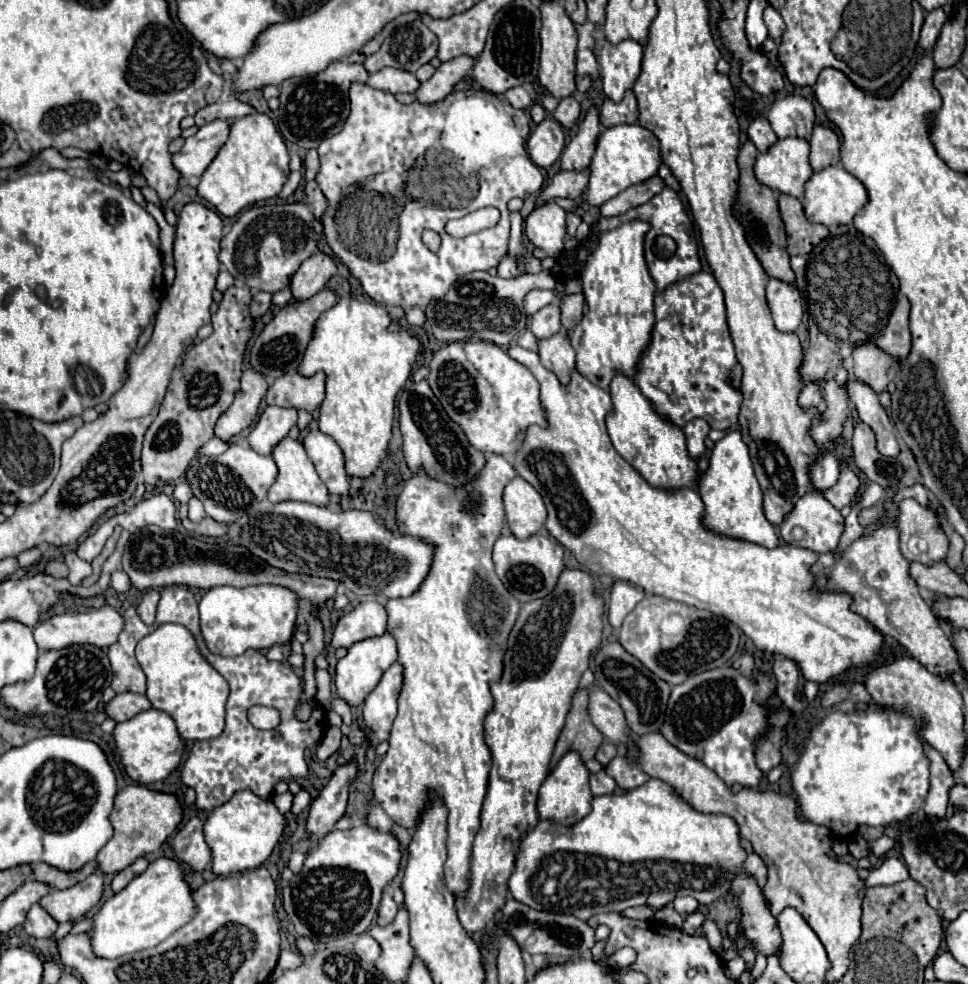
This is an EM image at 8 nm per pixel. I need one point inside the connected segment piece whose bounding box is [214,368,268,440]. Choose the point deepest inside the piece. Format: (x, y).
(241, 414)

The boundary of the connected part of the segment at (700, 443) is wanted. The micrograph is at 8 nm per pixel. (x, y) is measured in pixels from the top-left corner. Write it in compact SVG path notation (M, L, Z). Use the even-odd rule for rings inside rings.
M694 418L690 420L686 426L684 426L684 434L686 434L686 446L688 446L688 452L692 458L698 458L706 446L704 446L704 438L708 436L708 422L702 420L702 418Z

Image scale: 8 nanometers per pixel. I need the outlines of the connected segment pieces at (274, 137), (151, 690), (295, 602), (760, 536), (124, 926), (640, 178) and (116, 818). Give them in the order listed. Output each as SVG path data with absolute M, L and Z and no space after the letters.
M254 112L230 124L230 136L202 174L198 194L212 204L216 212L232 218L250 204L278 196L290 176L288 164L290 154L274 122L266 114Z
M162 624L136 646L136 658L148 678L146 696L152 708L170 714L184 740L216 738L224 728L228 684L200 654L194 636L182 624Z
M258 584L246 588L218 586L208 590L200 600L200 628L206 646L214 654L238 656L246 650L268 650L288 644L296 630L300 598L294 590L274 584Z
M740 428L726 432L726 436L714 444L710 456L710 468L700 476L696 490L706 506L706 514L704 514L706 528L718 534L760 544L764 548L778 546L776 528L766 520L762 512L762 488L754 476L748 446L742 440Z
M176 858L154 860L144 874L136 876L122 892L114 894L92 916L92 948L96 956L118 958L158 946L182 924L188 924L196 912L196 900L186 882L186 866Z
M640 124L606 128L598 138L596 152L590 162L590 184L588 184L586 202L590 206L602 206L610 198L618 196L622 190L658 176L660 164L662 164L660 144L650 130L642 128Z
M130 784L118 792L110 822L114 826L114 836L96 856L98 870L104 874L116 874L128 868L136 858L160 850L166 838L170 838L182 822L182 806L176 794L154 792L142 784Z

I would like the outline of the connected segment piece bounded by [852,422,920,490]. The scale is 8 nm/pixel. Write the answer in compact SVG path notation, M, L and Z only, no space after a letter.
M864 422L854 426L852 436L854 464L868 476L870 482L878 482L884 490L898 490L920 482L920 468L914 454L904 448L896 458L888 458L878 452L876 436Z

